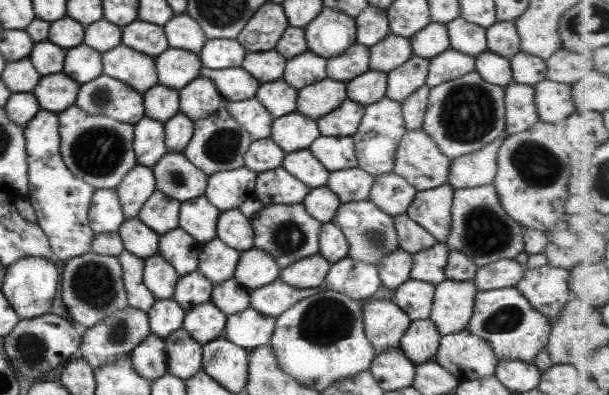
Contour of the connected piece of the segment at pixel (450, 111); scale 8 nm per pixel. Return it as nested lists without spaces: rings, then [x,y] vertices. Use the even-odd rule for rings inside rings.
[[[474,70],[431,87],[422,129],[449,160],[479,150],[504,130],[504,88],[481,80]]]

